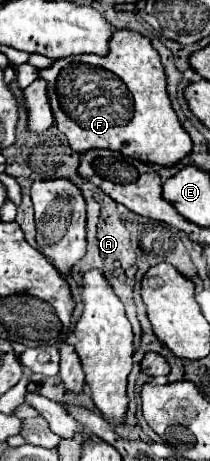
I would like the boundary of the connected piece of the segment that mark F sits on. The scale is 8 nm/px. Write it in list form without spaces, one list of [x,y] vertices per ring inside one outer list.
[[[115,29],[107,55],[85,53],[55,59],[51,67],[39,69],[39,79],[47,83],[47,99],[55,117],[55,125],[67,137],[69,147],[77,153],[87,149],[113,149],[145,163],[173,165],[191,151],[191,137],[181,127],[165,91],[167,81],[159,53],[151,47],[149,37],[137,31]]]

